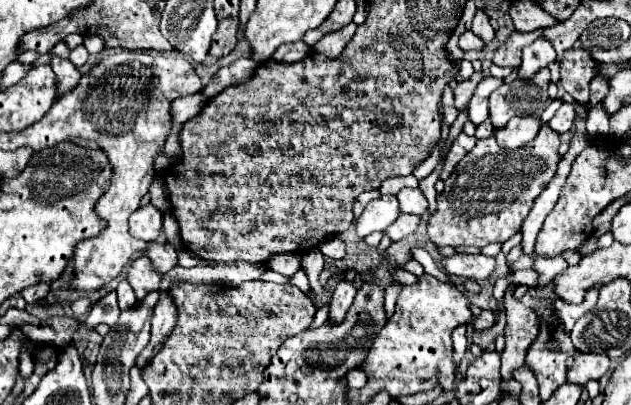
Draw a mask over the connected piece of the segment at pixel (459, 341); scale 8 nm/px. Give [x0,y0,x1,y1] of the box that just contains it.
[453,325,467,366]

